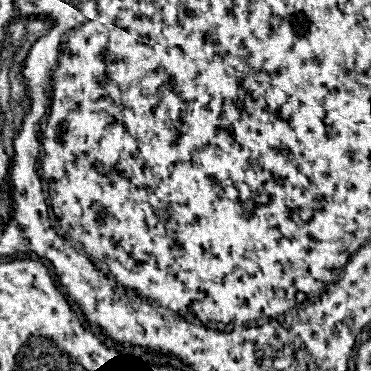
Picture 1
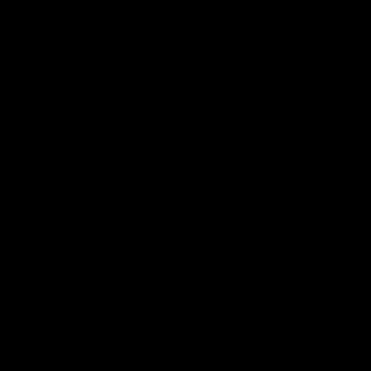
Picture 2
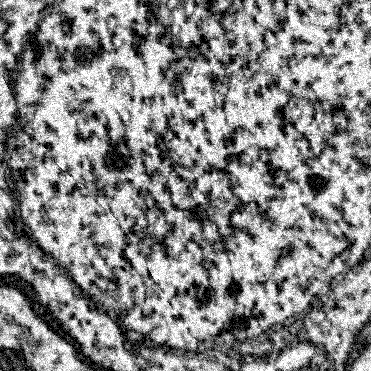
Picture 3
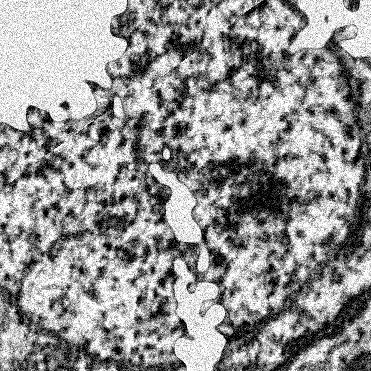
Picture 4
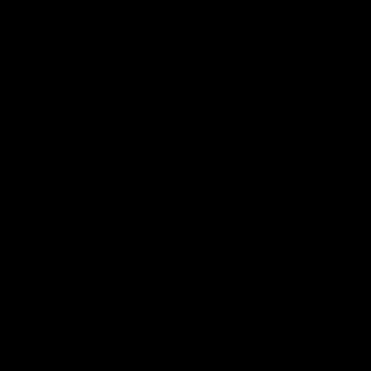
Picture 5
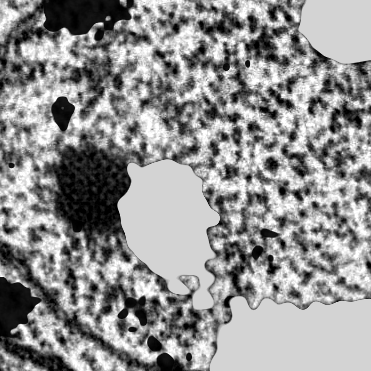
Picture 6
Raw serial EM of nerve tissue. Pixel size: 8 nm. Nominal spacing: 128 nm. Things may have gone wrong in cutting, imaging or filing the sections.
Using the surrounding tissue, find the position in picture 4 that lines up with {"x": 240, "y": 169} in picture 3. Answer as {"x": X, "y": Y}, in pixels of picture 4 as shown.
{"x": 114, "y": 181}

